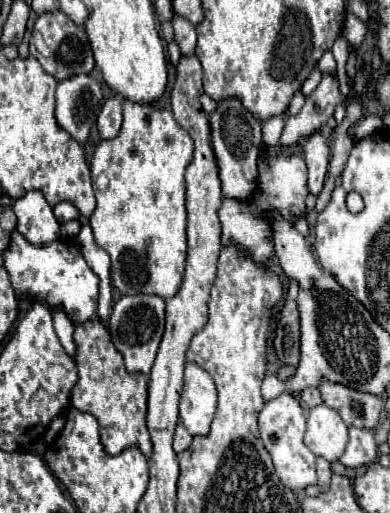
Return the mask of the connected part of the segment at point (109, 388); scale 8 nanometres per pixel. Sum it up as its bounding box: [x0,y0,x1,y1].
[71,320,151,456]

